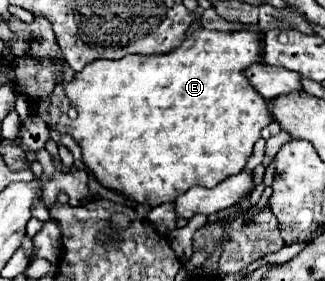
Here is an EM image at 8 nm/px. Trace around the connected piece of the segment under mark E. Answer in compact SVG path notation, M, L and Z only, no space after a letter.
M245 24L237 32L217 32L217 30L199 28L191 36L187 36L179 48L175 48L167 54L151 54L151 56L129 54L121 60L95 60L95 62L87 64L87 68L83 72L75 74L71 82L57 84L55 90L45 100L41 100L37 104L37 108L29 107L28 110L30 113L37 113L37 116L41 116L45 120L45 124L57 128L61 134L71 134L77 140L77 144L83 150L83 162L89 166L89 170L95 174L95 178L105 188L117 190L117 192L133 198L135 202L147 202L149 200L151 206L159 206L163 202L173 202L177 196L185 194L195 184L213 188L219 182L223 182L227 176L233 176L235 172L239 172L247 164L251 150L253 150L253 144L261 138L261 130L265 126L269 126L273 120L267 102L257 92L251 92L251 84L245 76L247 66L261 62L263 52L259 52L259 48L263 48L263 32L259 30L259 26Z

